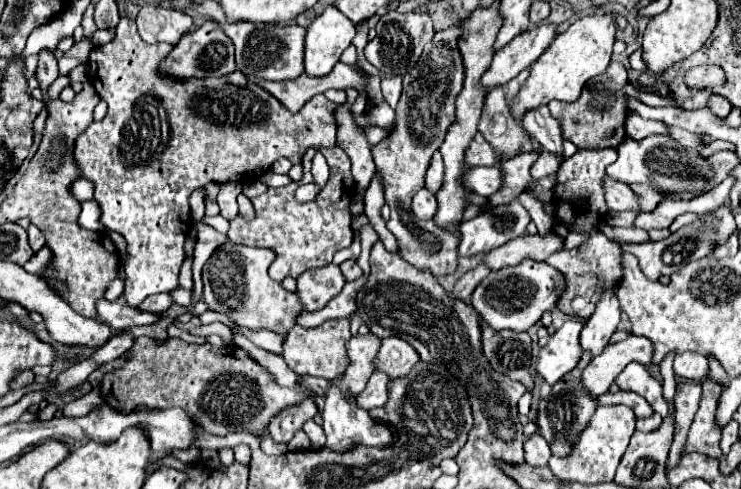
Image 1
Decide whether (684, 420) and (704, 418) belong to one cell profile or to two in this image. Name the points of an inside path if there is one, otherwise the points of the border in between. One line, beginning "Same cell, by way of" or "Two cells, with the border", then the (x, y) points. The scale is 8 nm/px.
Two cells, with the border (682, 456), (681, 453), (683, 452), (687, 433), (701, 402), (702, 385)

